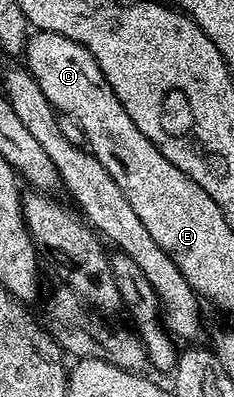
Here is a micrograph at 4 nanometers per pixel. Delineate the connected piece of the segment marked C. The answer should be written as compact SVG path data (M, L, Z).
M35 29L26 39L24 65L36 84L40 84L40 92L48 96L55 111L72 116L72 120L84 128L85 145L96 160L103 163L109 158L127 160L137 150L138 133L132 124L132 116L124 112L124 104L84 44L57 32Z

